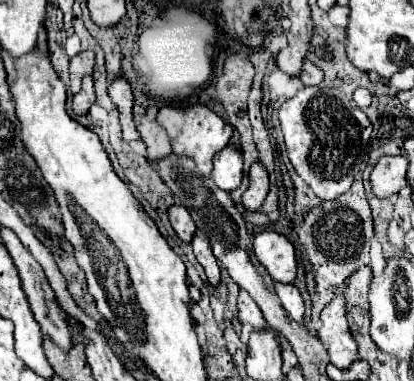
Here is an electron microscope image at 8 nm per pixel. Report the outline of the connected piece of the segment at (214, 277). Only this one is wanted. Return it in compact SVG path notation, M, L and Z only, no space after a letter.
M199 232L193 236L193 250L195 250L195 256L197 256L197 262L203 266L205 274L207 274L207 280L211 286L217 286L219 284L219 278L221 278L221 270L217 266L217 260L211 252L211 244L209 244L209 238Z

